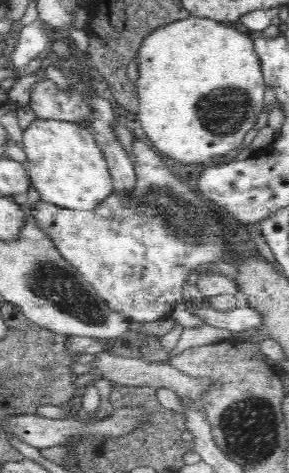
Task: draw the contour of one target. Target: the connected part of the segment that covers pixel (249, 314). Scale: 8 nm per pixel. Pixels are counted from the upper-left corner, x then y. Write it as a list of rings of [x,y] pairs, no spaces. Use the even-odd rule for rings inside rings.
[[[205,298],[199,301],[192,314],[197,314],[199,318],[209,326],[230,330],[231,332],[241,332],[250,328],[262,328],[262,316],[254,308],[244,302],[231,310],[215,310]]]

